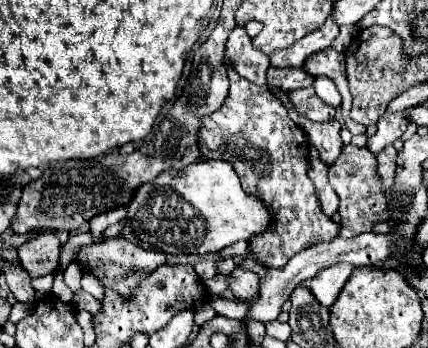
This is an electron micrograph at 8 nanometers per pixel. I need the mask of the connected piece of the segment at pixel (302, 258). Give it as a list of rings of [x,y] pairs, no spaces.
[[[361,233],[361,235],[353,237],[353,239],[339,239],[339,237],[337,237],[337,239],[329,241],[329,243],[317,243],[317,245],[313,245],[313,247],[307,247],[305,251],[293,255],[293,259],[289,259],[289,263],[287,263],[285,267],[281,267],[281,269],[263,269],[263,267],[257,265],[253,259],[245,259],[241,267],[249,269],[249,271],[253,271],[253,273],[257,273],[257,275],[261,277],[261,293],[259,293],[259,299],[251,303],[251,307],[249,307],[247,317],[243,319],[243,323],[245,323],[245,325],[247,325],[249,321],[267,323],[267,321],[277,319],[277,315],[281,313],[283,303],[289,299],[289,295],[293,293],[293,289],[295,289],[299,283],[303,283],[303,281],[307,281],[307,279],[313,279],[321,269],[331,267],[331,265],[341,263],[341,261],[347,261],[347,263],[351,263],[351,265],[355,265],[355,267],[363,267],[363,265],[373,265],[373,267],[375,267],[375,265],[385,263],[385,261],[391,257],[391,249],[395,249],[395,247],[397,247],[397,251],[403,251],[405,243],[399,241],[399,243],[395,245],[389,235]]]

